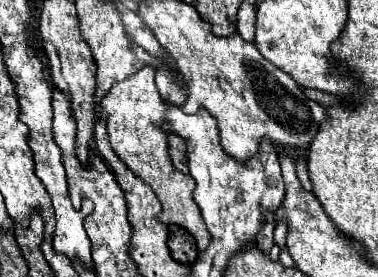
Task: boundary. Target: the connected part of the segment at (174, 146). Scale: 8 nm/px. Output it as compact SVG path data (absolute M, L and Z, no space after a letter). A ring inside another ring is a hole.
M177 133L169 135L169 153L171 153L173 165L181 173L187 173L189 171L189 167L187 167L187 145L185 145L183 137L177 137Z

